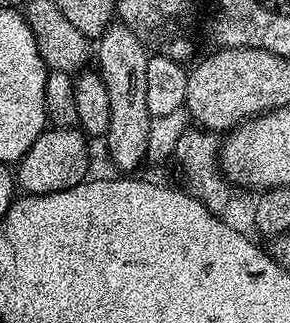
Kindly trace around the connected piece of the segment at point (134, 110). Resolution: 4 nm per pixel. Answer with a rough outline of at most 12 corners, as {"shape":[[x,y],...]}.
{"shape":[[113,23],[94,61],[109,93],[108,157],[132,175],[152,116],[135,28]]}

